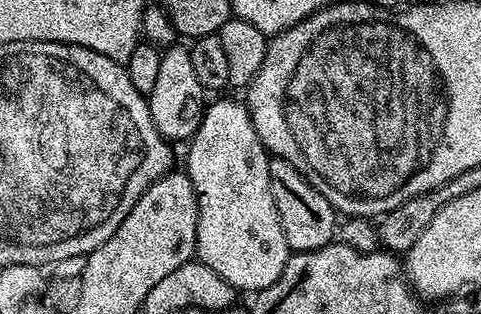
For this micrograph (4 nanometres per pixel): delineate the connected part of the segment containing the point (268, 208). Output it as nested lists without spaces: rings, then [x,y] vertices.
[[[215,98],[215,100],[206,105],[203,121],[201,126],[196,130],[194,136],[189,141],[191,149],[187,152],[187,165],[185,171],[187,177],[193,182],[195,193],[197,194],[197,206],[199,207],[199,217],[197,218],[197,238],[195,239],[195,256],[200,264],[209,266],[209,270],[213,270],[213,274],[221,274],[221,278],[225,278],[225,282],[229,282],[240,293],[251,292],[257,294],[261,290],[265,290],[269,286],[273,286],[273,282],[277,282],[277,278],[281,278],[281,270],[285,270],[285,262],[289,255],[289,249],[285,242],[285,230],[281,230],[281,218],[277,214],[277,202],[273,198],[273,186],[271,185],[271,175],[269,174],[269,162],[272,157],[266,148],[263,147],[261,138],[257,134],[257,130],[251,121],[251,111],[247,108],[246,103],[242,99],[239,100],[219,100],[223,98]]]

